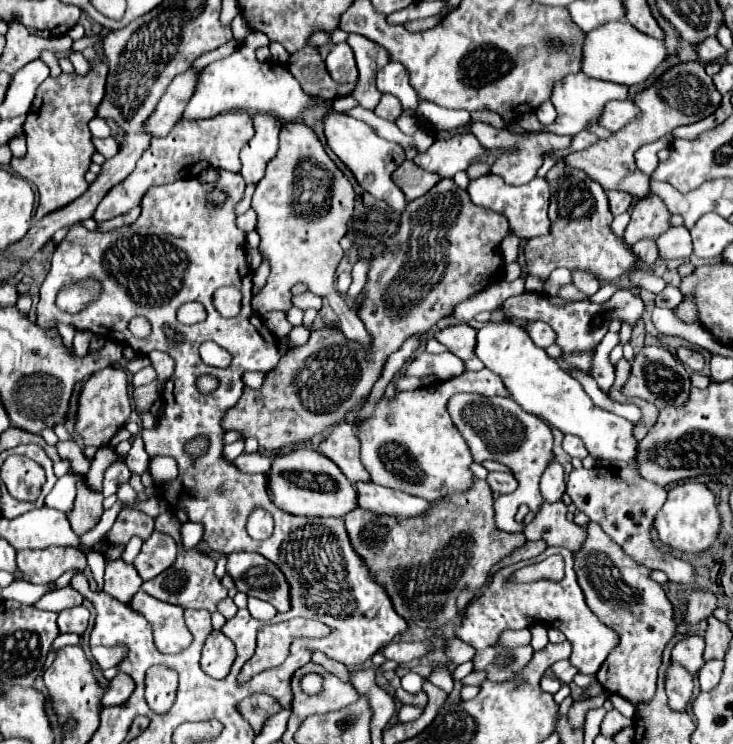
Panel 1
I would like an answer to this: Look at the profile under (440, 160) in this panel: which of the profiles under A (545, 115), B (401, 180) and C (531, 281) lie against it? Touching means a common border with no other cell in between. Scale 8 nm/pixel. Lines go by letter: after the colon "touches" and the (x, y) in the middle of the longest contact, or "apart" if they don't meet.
A: apart
B: touches (425, 169)
C: apart

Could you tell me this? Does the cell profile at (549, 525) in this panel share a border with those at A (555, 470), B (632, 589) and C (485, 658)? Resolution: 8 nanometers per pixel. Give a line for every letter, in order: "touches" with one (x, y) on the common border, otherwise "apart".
A: touches (552, 501)
B: touches (581, 543)
C: touches (561, 546)

